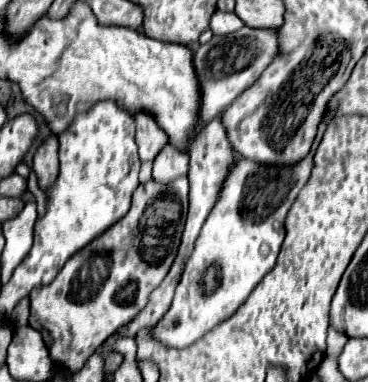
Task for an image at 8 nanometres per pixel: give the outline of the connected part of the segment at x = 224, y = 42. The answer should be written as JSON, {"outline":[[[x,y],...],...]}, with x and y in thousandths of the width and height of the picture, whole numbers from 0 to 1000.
{"outline":[[[660,68],[655,79],[611,94],[579,94],[563,115],[546,115],[530,136],[530,183],[541,199],[541,220],[552,230],[552,283],[546,314],[573,314],[601,288],[611,288],[666,230],[688,220],[709,199],[709,188],[747,157],[758,136],[758,79],[715,79]]]}

